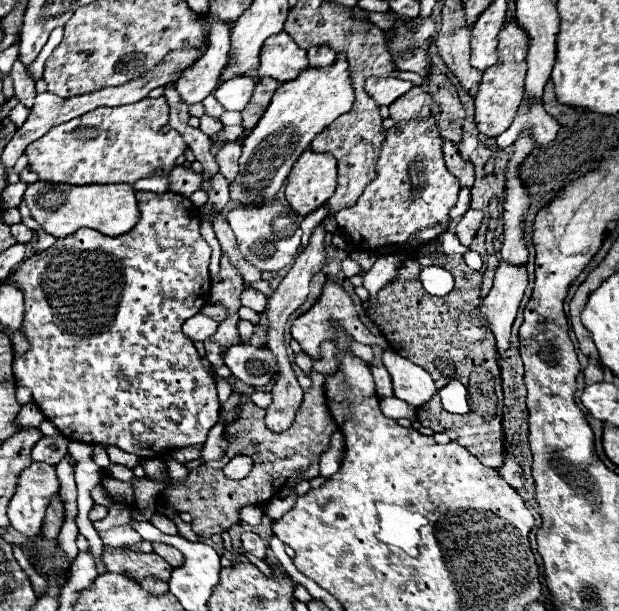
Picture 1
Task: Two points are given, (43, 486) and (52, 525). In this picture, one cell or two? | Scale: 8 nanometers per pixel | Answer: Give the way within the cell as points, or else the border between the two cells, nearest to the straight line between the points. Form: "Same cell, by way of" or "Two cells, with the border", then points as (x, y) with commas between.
Two cells, with the border (40, 538), (42, 525), (46, 516), (47, 506), (49, 505), (49, 502), (52, 500), (52, 497), (58, 495)

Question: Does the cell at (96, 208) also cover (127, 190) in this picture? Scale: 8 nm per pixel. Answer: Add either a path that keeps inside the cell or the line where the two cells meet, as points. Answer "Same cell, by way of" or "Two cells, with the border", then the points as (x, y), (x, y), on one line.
Same cell, by way of (113, 201)

